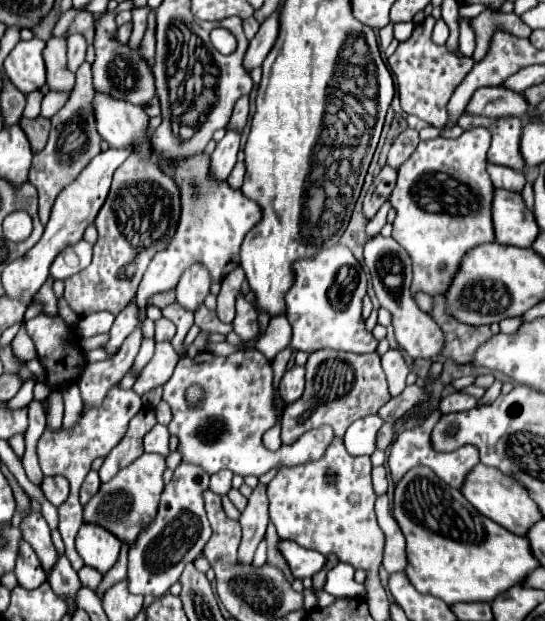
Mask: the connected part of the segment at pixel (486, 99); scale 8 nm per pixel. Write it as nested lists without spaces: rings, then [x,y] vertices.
[[[498,86],[498,88],[480,88],[472,96],[466,110],[470,114],[484,114],[490,118],[498,118],[498,116],[522,118],[528,112],[528,104],[520,92]]]

